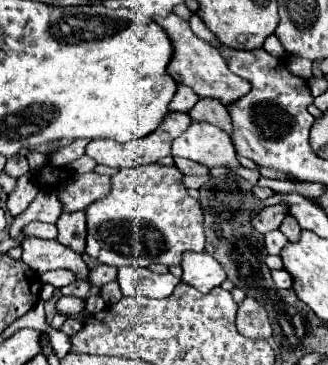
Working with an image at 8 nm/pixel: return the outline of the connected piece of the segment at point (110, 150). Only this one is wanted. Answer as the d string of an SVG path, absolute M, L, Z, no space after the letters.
M169 112L165 122L153 132L149 134L149 138L141 138L141 140L133 140L127 144L119 144L113 140L91 140L87 146L87 154L97 162L97 164L105 164L111 168L137 168L137 166L147 166L153 164L165 156L171 154L171 142L183 134L185 128L189 128L191 124L191 116L189 114L181 114L181 112Z

